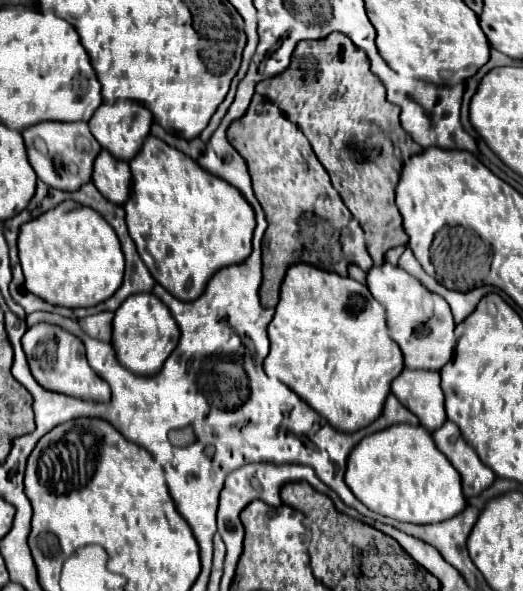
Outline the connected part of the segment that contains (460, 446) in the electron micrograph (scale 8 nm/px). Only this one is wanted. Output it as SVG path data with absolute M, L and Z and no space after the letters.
M447 420L439 430L433 432L433 440L435 440L437 448L455 466L455 470L461 474L465 498L479 496L483 490L487 490L495 482L495 474L491 472L491 468L487 468L479 460L479 456L463 440L463 436L455 424L451 424Z

